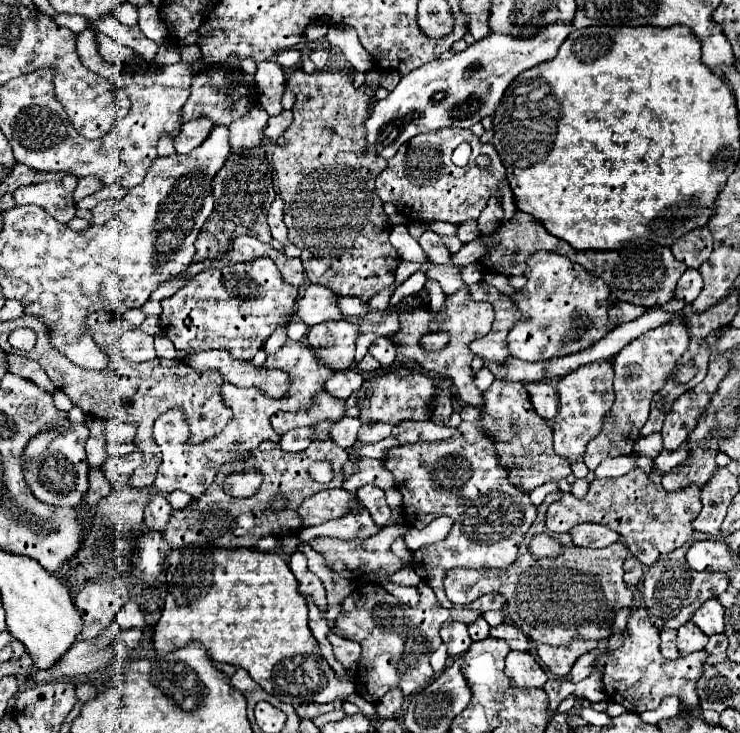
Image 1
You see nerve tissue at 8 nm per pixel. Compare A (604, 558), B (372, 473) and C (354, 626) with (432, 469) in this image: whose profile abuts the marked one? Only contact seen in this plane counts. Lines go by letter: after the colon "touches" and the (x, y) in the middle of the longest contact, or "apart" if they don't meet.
A: touches (479, 568)
B: touches (389, 472)
C: touches (437, 599)

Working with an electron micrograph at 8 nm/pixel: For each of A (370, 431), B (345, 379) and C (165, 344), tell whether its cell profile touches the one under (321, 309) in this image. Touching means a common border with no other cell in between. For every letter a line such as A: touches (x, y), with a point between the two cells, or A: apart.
A: apart
B: apart
C: apart

